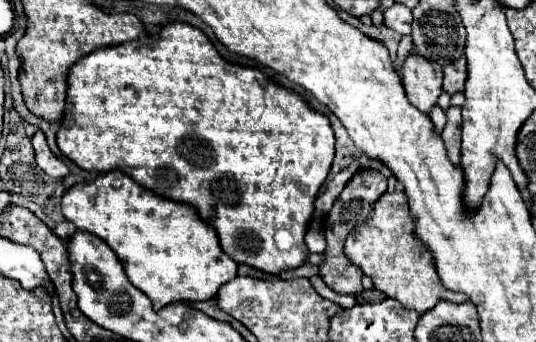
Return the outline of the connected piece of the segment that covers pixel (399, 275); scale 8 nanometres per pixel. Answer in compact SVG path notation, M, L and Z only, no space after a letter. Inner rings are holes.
M402 191L384 193L372 207L372 213L348 235L344 245L346 257L374 281L374 287L388 297L398 299L406 309L414 309L420 315L432 309L438 301L464 303L464 293L446 289L436 273L434 257L428 247L414 235L414 219L410 215L408 197Z

